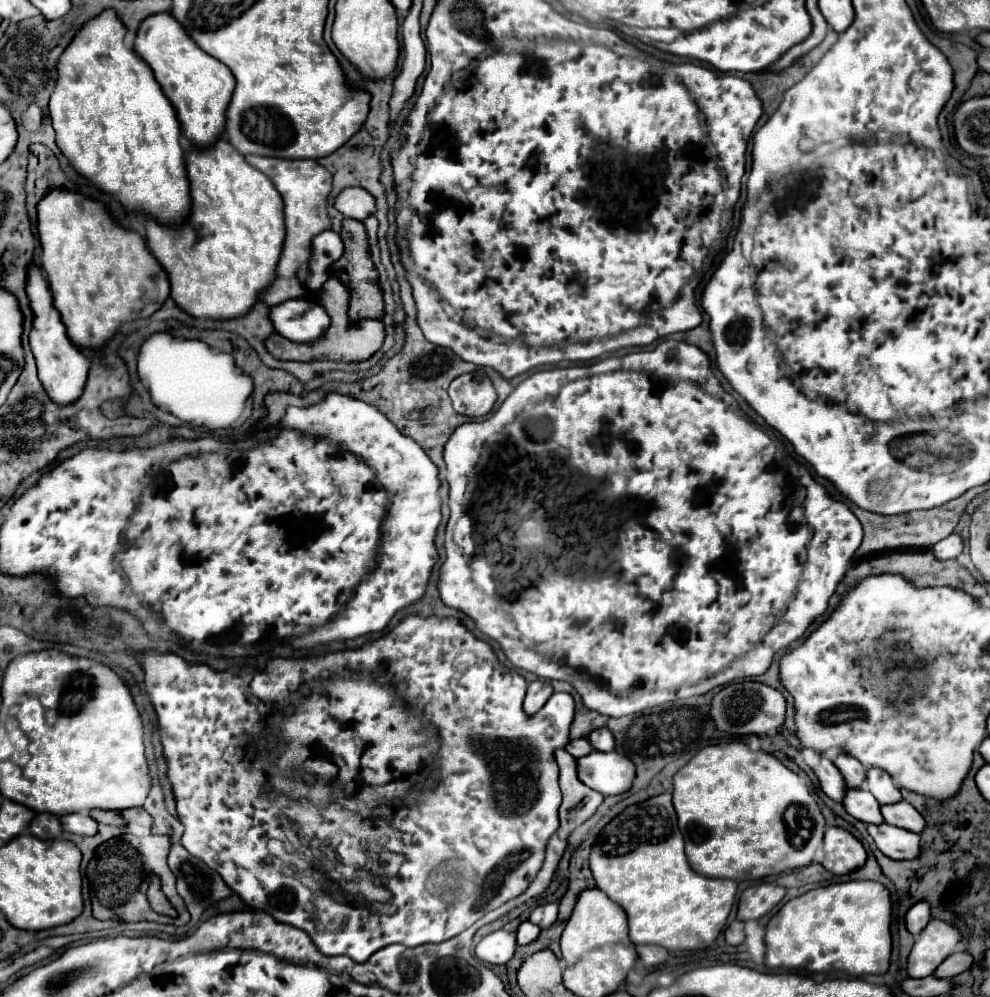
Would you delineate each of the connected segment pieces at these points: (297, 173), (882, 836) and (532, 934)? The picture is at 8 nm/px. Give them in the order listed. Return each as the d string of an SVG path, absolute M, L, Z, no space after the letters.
M246 155L246 161L260 169L284 201L284 225L286 225L286 239L282 247L282 255L276 265L276 277L274 281L260 293L260 299L266 305L278 305L286 299L306 297L306 277L308 277L308 259L310 257L310 241L314 235L330 229L330 219L326 211L326 199L332 187L332 177L318 165L314 159L278 159L278 157L258 157L258 155Z
M866 825L868 833L872 835L876 847L890 859L914 859L918 857L918 833L912 833L908 829L900 829L894 825Z
M522 921L516 929L516 943L518 945L528 945L538 937L538 933L540 933L538 925L534 925L532 921Z

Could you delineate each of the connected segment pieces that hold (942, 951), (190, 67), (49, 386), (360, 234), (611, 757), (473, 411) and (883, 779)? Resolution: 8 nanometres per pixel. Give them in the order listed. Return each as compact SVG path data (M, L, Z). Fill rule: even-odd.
M934 919L926 925L926 929L916 937L918 943L914 943L906 971L914 979L928 977L936 971L936 967L958 947L962 941L962 935L956 927L950 923L944 923L940 919Z
M170 11L156 13L154 17L142 21L134 49L146 63L150 63L154 77L160 83L164 95L174 105L182 133L190 139L190 143L194 147L196 143L200 147L212 145L224 133L226 107L236 85L230 69L202 51Z
M34 263L30 265L30 273L28 273L28 281L26 281L26 295L30 299L30 309L34 311L34 321L32 321L32 331L30 331L30 347L32 347L36 365L38 365L38 377L46 389L46 393L50 395L50 399L54 399L56 403L68 405L68 403L76 401L78 395L82 395L82 389L84 389L84 383L88 377L88 369L90 369L90 355L70 341L70 337L66 333L66 325L62 323L62 317L60 317L58 309L54 307L54 299L48 289L48 281L46 281L42 269Z
M342 219L342 231L340 231L342 243L344 243L344 253L342 257L334 263L334 277L340 279L348 291L352 293L350 297L350 321L360 321L360 319L380 319L384 315L384 301L382 301L382 291L378 287L378 273L368 257L368 241L366 241L366 229L362 221L356 219Z
M592 751L578 759L580 781L602 795L620 795L628 791L634 775L634 763L616 751Z
M484 371L456 377L448 389L454 411L468 417L484 417L496 403L496 391Z
M868 767L866 769L866 787L876 797L876 801L880 805L888 805L888 803L902 801L900 789L892 783L892 777L884 769Z

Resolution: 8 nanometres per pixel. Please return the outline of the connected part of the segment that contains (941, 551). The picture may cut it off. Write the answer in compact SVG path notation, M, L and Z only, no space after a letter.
M948 535L944 537L942 541L938 541L934 547L932 547L932 553L936 559L940 561L946 561L946 559L956 559L960 553L962 553L962 537L960 535Z

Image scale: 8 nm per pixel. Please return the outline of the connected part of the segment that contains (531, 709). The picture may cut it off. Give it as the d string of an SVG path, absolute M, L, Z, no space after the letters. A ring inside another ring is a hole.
M540 679L532 681L532 683L528 685L528 693L526 693L526 699L524 699L524 711L526 711L528 715L538 713L538 711L544 707L544 703L550 699L552 693L554 693L554 691L552 691L552 687L550 687L548 683L544 683L544 681L540 681Z

